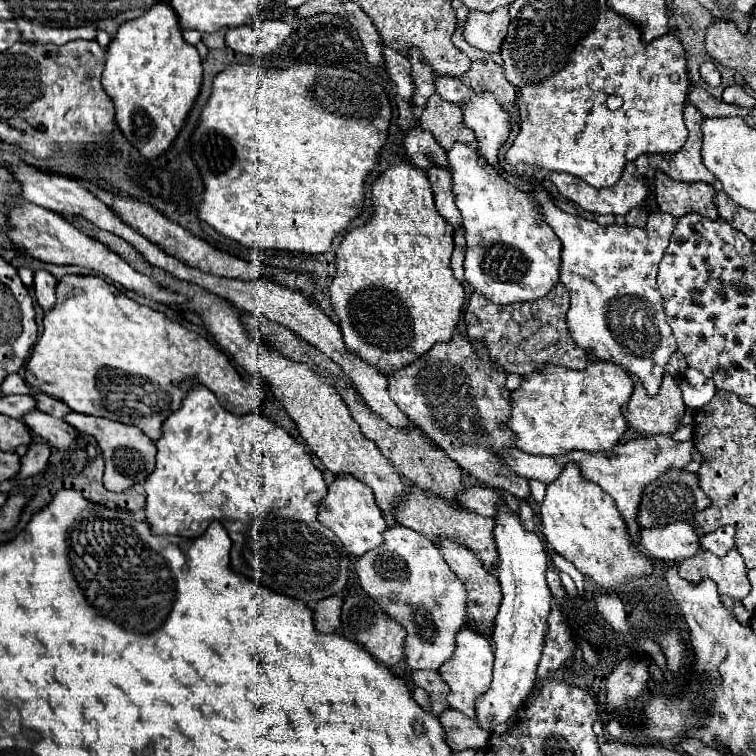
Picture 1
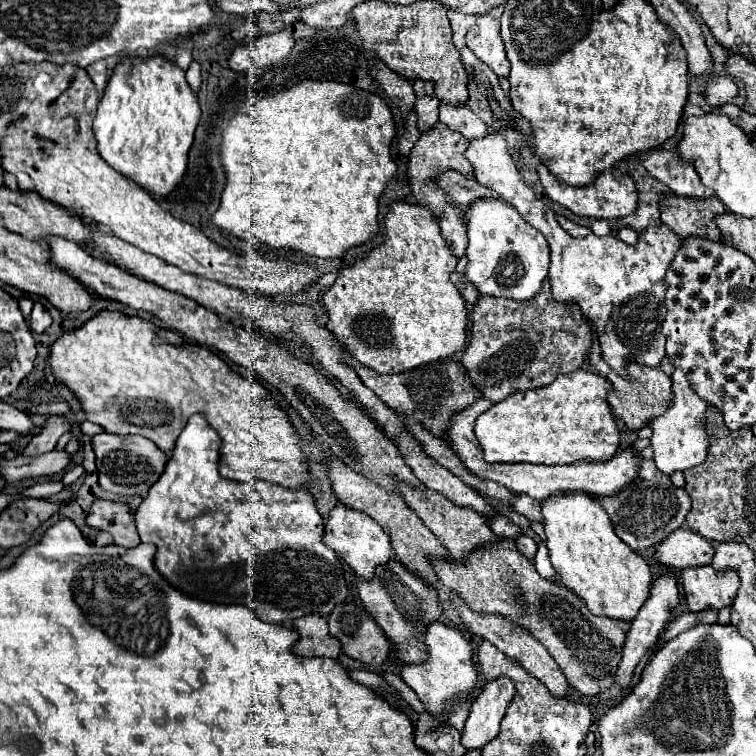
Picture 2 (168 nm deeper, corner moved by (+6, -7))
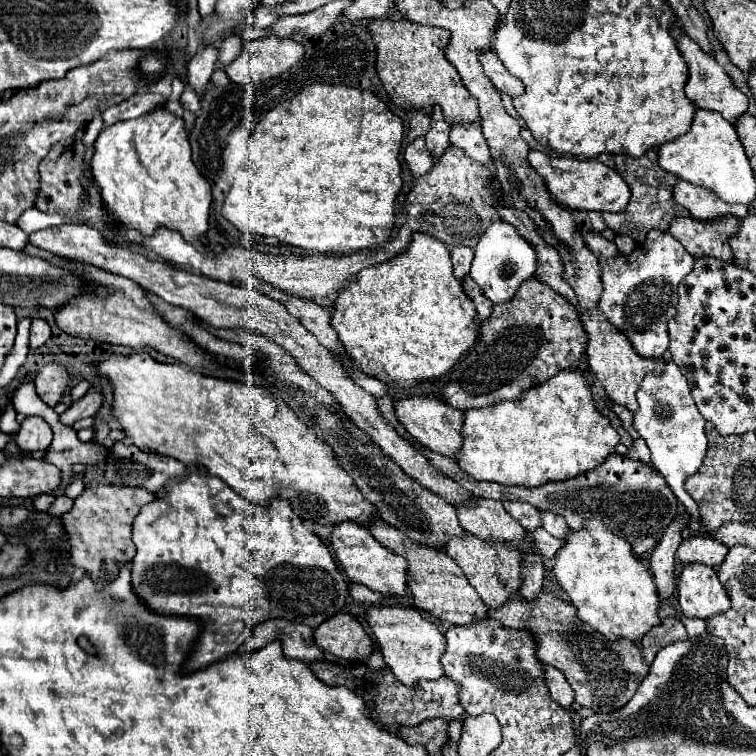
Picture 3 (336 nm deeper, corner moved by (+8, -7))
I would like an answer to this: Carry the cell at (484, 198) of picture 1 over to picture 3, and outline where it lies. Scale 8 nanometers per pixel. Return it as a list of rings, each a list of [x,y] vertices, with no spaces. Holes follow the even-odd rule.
[[[494,221],[488,225],[488,229],[482,233],[480,241],[474,247],[474,261],[470,269],[470,277],[480,285],[482,293],[492,303],[506,303],[514,297],[518,287],[532,277],[532,273],[538,269],[538,255],[534,253],[534,247],[526,243],[524,237],[514,229],[508,221]]]

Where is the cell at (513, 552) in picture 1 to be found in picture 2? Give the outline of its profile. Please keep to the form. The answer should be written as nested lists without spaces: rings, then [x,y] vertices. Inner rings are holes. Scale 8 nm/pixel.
[[[500,677],[484,685],[482,693],[470,707],[470,715],[462,729],[460,743],[466,749],[482,749],[486,743],[498,737],[500,721],[514,693],[516,689],[508,677]]]

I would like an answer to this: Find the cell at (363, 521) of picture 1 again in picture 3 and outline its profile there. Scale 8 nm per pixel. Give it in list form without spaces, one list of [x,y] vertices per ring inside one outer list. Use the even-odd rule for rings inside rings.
[[[342,521],[342,523],[334,525],[332,535],[330,535],[330,543],[332,543],[332,549],[334,549],[340,565],[344,567],[344,571],[352,583],[366,585],[378,593],[404,595],[408,563],[402,557],[398,557],[398,553],[390,553],[390,549],[382,547],[380,541],[376,541],[368,533],[366,527],[352,523],[352,521]]]

